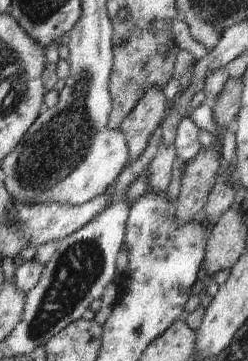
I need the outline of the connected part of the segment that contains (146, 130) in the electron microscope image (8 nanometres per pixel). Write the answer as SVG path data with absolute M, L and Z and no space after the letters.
M150 87L134 110L122 121L120 131L128 147L126 167L132 161L136 161L144 149L150 145L150 137L166 118L169 105L161 89Z

